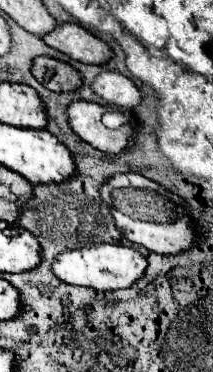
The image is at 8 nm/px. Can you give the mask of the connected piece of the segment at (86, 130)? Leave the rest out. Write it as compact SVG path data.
M77 100L77 102L71 102L67 106L67 120L69 120L69 126L73 132L77 132L77 136L81 140L85 140L87 144L91 144L93 148L101 150L101 152L123 152L131 146L131 130L109 130L103 122L101 122L101 116L103 112L107 112L109 106L101 106L101 104L95 104L95 102L85 102L85 100Z

